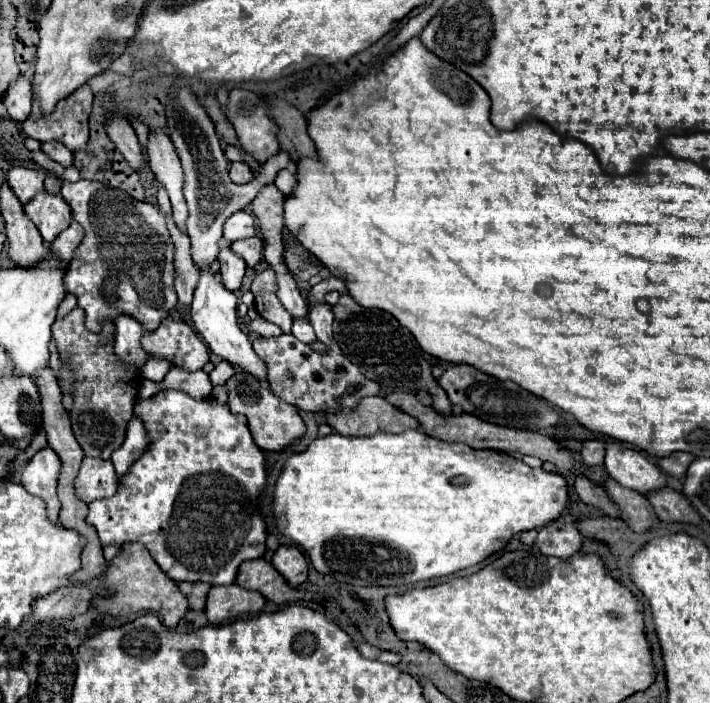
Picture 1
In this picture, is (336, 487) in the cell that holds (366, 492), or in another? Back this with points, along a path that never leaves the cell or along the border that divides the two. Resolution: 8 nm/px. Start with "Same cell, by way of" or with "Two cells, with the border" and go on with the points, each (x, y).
Same cell, by way of (339, 485)

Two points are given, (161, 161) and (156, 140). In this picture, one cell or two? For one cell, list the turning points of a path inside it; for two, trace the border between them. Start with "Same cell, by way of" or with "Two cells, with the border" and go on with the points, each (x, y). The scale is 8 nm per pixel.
Same cell, by way of (160, 160)

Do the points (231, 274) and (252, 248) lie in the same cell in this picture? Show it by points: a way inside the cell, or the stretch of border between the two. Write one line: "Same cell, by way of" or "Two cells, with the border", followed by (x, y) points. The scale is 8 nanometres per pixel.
Two cells, with the border (231, 246), (232, 250), (237, 255), (242, 256), (249, 269)

